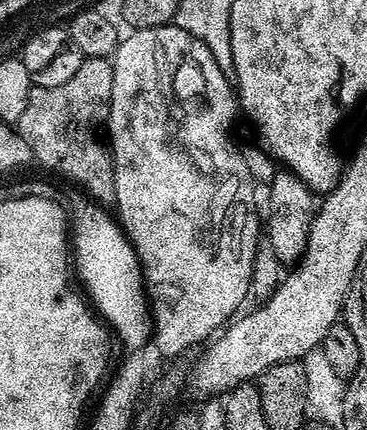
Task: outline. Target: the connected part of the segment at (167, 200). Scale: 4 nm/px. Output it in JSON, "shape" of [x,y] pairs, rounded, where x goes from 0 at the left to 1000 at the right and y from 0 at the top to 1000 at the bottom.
{"shape":[[[471,51],[422,65],[379,65],[351,79],[357,84],[346,93],[341,86],[324,100],[305,133],[311,153],[305,228],[286,293],[300,358],[311,365],[311,430],[316,433],[311,474],[316,486],[322,484],[316,509],[332,537],[343,542],[354,570],[365,574],[365,588],[376,595],[376,619],[387,626],[387,656],[403,700],[403,723],[414,737],[414,800],[422,800],[447,826],[480,828],[523,807],[526,800],[545,798],[548,791],[569,793],[651,723],[646,716],[659,705],[673,705],[681,686],[689,605],[698,600],[708,570],[708,553],[703,553],[708,512],[703,521],[703,484],[692,477],[698,423],[676,395],[676,377],[662,347],[657,342],[649,347],[646,330],[627,319],[627,286],[638,279],[638,251],[643,260],[638,235],[643,214],[621,193],[619,170],[605,167],[599,153],[589,153],[589,135],[578,135],[578,116],[567,116],[556,98],[523,88],[512,70],[488,65]]]}

